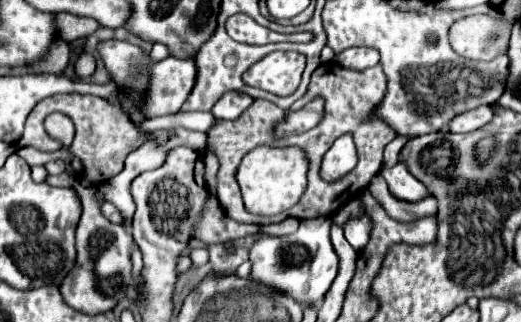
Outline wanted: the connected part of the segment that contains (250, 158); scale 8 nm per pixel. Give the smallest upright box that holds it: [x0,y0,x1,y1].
[236,147,308,215]

